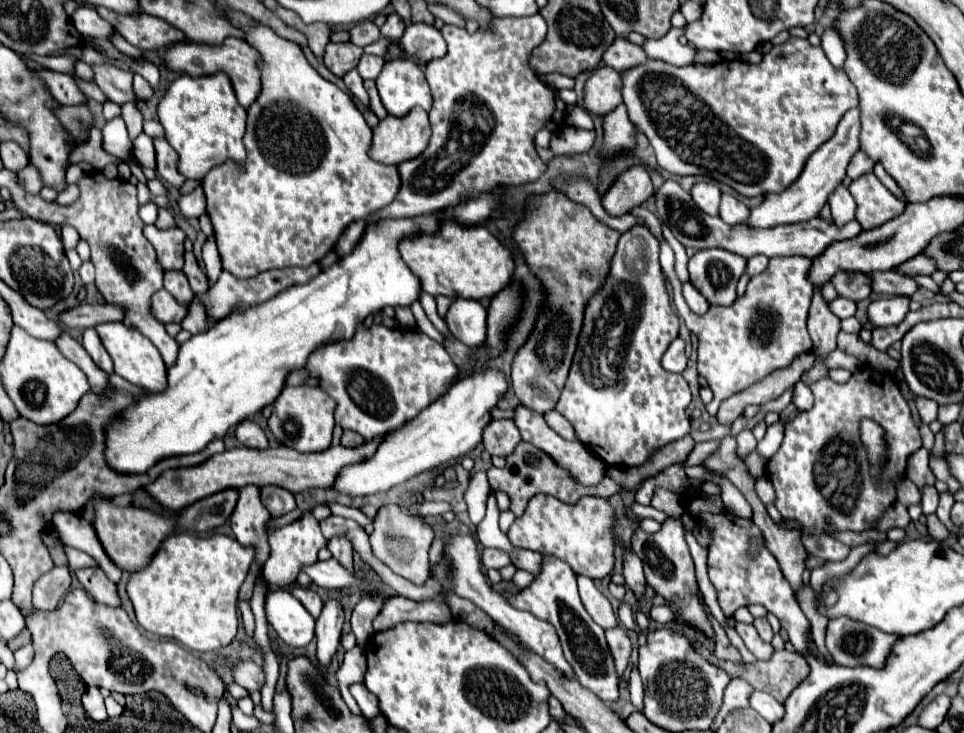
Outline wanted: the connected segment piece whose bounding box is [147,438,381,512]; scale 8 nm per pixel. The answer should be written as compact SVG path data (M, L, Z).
M375 438L373 442L365 442L363 446L357 448L345 448L345 446L329 446L323 452L311 452L311 454L301 454L289 446L277 446L269 450L253 450L253 448L233 448L225 450L221 454L215 454L207 462L191 468L175 468L175 470L165 470L153 484L147 486L147 492L167 506L173 512L179 512L187 508L189 504L211 496L215 492L227 490L227 488L243 488L243 486L279 486L289 492L301 492L305 488L315 488L315 486L333 486L333 478L349 464L359 462L361 458L369 458L373 450L377 450L377 442L381 438Z

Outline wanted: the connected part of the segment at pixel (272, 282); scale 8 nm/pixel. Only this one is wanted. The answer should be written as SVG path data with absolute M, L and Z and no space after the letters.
M311 266L305 270L305 268L281 268L281 270L267 270L255 278L249 278L249 280L239 280L239 278L233 278L229 272L223 272L219 276L219 280L211 286L211 290L207 294L201 294L199 300L205 308L205 316L207 320L221 320L225 318L227 314L231 314L239 304L245 304L245 306L253 306L253 304L261 304L269 298L273 298L275 294L283 292L285 288L293 286L293 284L305 284L309 282L313 276L317 274L317 270L311 270Z

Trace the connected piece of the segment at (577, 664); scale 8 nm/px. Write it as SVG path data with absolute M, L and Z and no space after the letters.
M543 556L541 572L533 578L533 582L525 590L511 592L509 604L515 606L517 610L527 610L535 618L547 620L549 624L555 626L559 640L563 644L563 654L583 686L587 686L607 704L619 698L619 678L615 674L613 658L605 642L603 628L595 624L593 618L587 614L577 592L577 574L571 570L569 564L553 556Z

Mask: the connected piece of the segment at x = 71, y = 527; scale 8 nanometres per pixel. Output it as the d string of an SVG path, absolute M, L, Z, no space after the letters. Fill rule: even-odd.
M59 512L59 514L53 518L53 524L55 524L55 528L57 528L63 544L73 546L73 548L79 548L79 550L91 554L93 558L97 558L97 562L103 566L105 576L107 576L113 584L119 584L119 580L121 580L121 570L107 558L101 542L97 540L97 534L95 534L93 526L91 526L87 520L83 520L81 516L75 516L75 514Z

